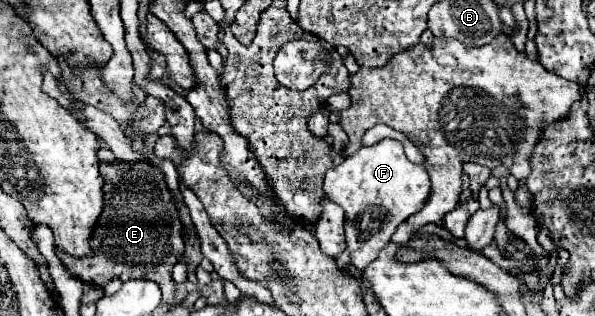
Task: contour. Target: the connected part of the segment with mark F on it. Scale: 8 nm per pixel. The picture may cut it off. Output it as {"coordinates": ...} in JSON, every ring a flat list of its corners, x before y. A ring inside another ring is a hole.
{"coordinates":[[383,138,373,146,361,146,357,154,351,154,341,164,329,168,323,180,323,192,329,200,343,206,351,222,357,220,369,206,383,208,385,216,393,218,395,232,401,222,405,222,411,214,423,208,431,192,431,182,427,170,421,164,413,164,407,160,403,144,399,140],[351,208,357,208,357,212,353,214]]}

